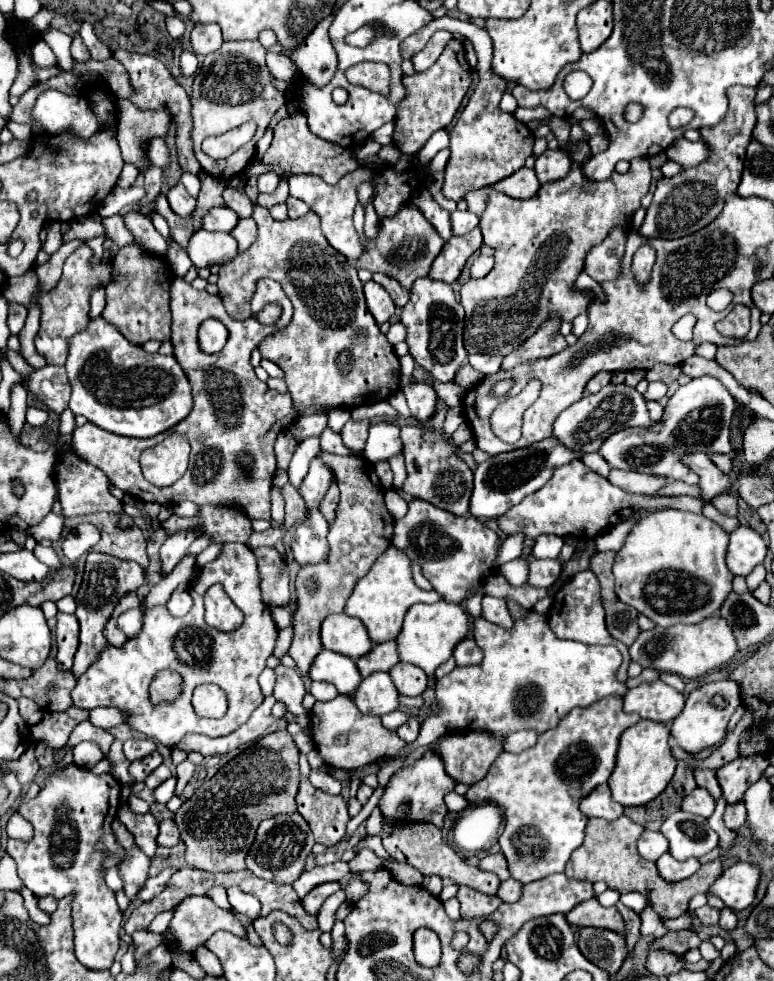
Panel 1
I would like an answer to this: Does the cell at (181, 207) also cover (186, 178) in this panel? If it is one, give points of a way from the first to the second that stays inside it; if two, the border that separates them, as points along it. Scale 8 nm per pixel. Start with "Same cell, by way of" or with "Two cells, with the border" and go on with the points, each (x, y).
Two cells, with the border (180, 181), (183, 182), (187, 192), (191, 196), (194, 196), (194, 198), (197, 198)

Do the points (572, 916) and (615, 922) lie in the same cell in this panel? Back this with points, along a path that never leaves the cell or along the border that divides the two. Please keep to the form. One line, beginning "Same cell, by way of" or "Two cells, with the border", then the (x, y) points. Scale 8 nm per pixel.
Same cell, by way of (593, 920)

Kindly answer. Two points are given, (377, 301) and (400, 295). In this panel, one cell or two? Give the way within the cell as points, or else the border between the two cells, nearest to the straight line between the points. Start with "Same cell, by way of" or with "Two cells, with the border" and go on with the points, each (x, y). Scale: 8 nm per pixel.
Two cells, with the border (373, 281), (386, 289), (386, 292), (392, 297), (397, 307)

